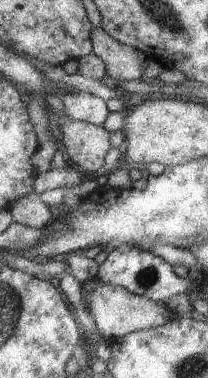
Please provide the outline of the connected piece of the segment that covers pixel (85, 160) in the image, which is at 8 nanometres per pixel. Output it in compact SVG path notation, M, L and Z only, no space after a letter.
M59 105L59 127L70 162L84 174L95 176L102 172L104 158L113 148L111 133L104 126L78 122L68 118L64 107Z

